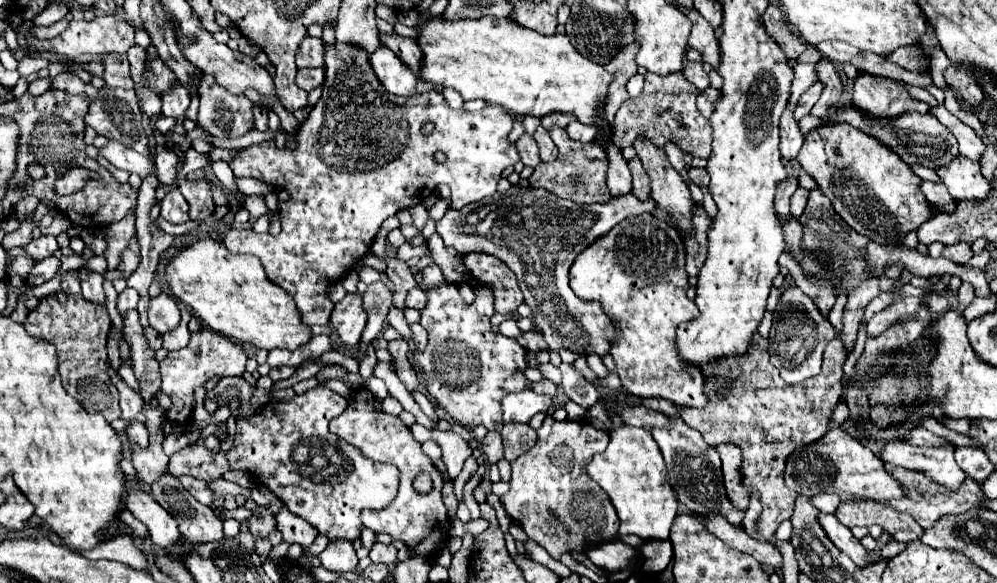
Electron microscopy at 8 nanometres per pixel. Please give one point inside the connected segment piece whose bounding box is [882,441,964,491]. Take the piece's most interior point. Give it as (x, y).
(938, 465)

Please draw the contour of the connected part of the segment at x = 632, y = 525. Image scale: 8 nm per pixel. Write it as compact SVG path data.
M620 425L610 431L608 449L588 463L588 475L606 491L620 517L620 535L638 535L640 539L668 539L676 517L678 499L668 483L666 465L658 445L644 427Z

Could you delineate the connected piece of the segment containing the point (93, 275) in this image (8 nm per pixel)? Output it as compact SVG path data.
M90 271L88 279L82 281L82 295L84 295L84 299L88 299L92 303L98 303L98 305L106 305L102 283L104 283L104 277L100 273L96 273L96 271Z

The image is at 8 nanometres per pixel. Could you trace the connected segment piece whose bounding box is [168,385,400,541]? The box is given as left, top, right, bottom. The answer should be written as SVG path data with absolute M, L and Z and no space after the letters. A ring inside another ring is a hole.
M324 385L296 395L290 401L270 401L258 413L236 419L236 435L228 451L214 453L206 449L204 443L194 443L170 457L168 471L174 477L192 475L206 483L220 479L228 471L246 471L320 533L330 539L354 541L362 531L360 511L364 507L386 507L398 493L400 471L390 463L376 463L358 455L354 447L342 443L342 439L328 431L328 423L342 415L346 407L348 399ZM298 453L310 453L304 465L298 463ZM338 455L342 455L344 461L340 461ZM320 469L326 471L324 477L318 479Z

